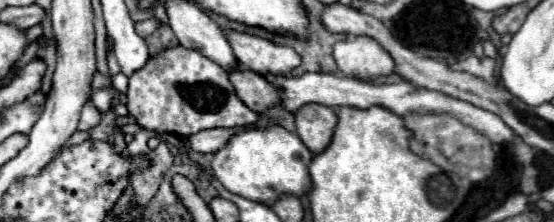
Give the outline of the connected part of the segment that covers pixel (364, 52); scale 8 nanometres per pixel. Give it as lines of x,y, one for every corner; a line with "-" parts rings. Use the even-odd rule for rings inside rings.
348,36
336,42
334,58
344,76
354,76
360,80
388,76
394,72
392,56
370,36

